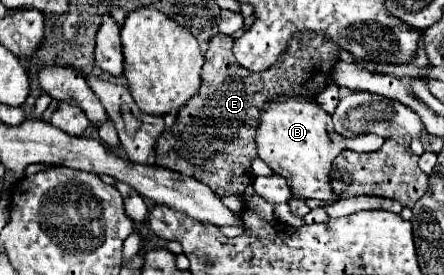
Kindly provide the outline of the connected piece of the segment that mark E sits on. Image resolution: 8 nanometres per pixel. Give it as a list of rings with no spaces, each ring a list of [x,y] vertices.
[[[215,35],[209,41],[209,47],[205,51],[205,67],[203,67],[203,83],[195,99],[179,111],[177,121],[171,129],[165,129],[163,141],[161,135],[157,139],[157,159],[155,165],[177,169],[181,173],[193,175],[195,179],[211,185],[211,189],[217,195],[239,195],[243,193],[249,183],[255,179],[251,163],[255,157],[255,129],[259,125],[259,117],[263,107],[281,95],[299,95],[307,99],[315,99],[321,91],[325,91],[327,83],[331,81],[333,65],[339,61],[339,45],[323,39],[323,35],[303,35],[303,39],[293,39],[291,47],[283,53],[283,59],[279,63],[263,73],[251,73],[249,69],[241,67],[237,61],[227,61],[223,55],[231,55],[233,37],[231,35]]]

